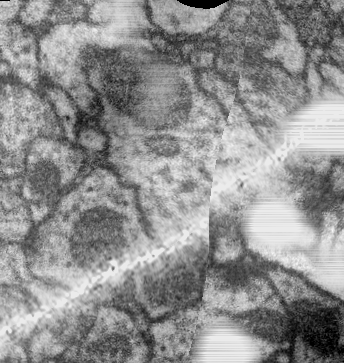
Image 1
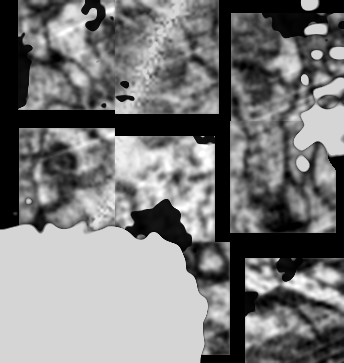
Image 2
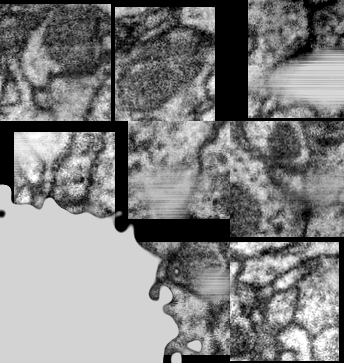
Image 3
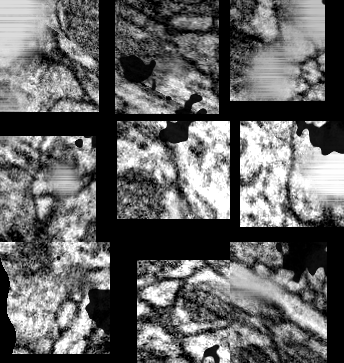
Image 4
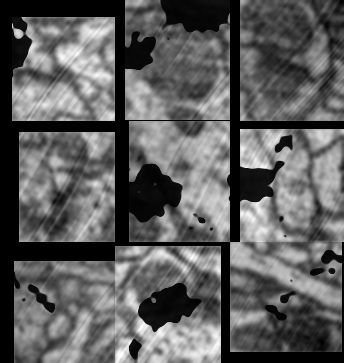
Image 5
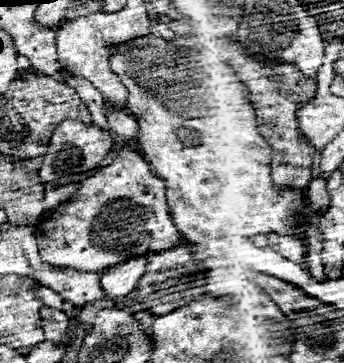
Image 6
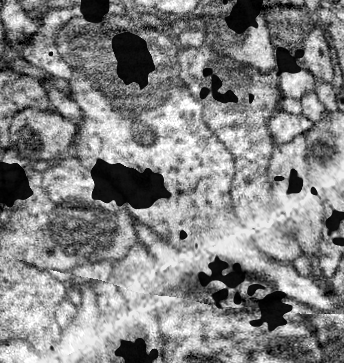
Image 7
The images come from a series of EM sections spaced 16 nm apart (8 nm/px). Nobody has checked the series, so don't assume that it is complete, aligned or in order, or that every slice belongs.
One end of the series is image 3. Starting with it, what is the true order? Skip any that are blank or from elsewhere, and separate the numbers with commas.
3, 6, 1, 2, 5, 4, 7

